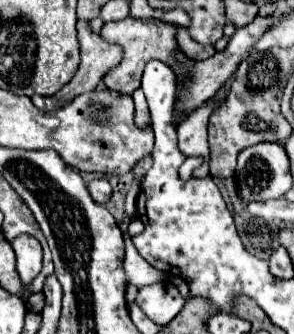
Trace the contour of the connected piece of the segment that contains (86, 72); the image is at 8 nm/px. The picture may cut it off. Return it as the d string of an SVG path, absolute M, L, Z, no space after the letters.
M84 19L78 21L78 41L80 41L80 57L82 57L82 63L80 63L76 75L74 75L72 81L70 81L68 85L64 85L56 95L50 95L50 97L32 95L30 99L32 99L32 103L34 103L38 109L42 109L42 111L56 111L58 107L64 107L66 103L70 103L70 101L76 97L76 93L80 95L80 93L88 93L88 91L96 89L96 85L102 81L102 77L104 77L114 65L118 65L120 59L122 59L122 47L120 47L120 45L110 45L110 43L106 43L100 33L94 33L94 31L90 29L90 23L84 23Z

